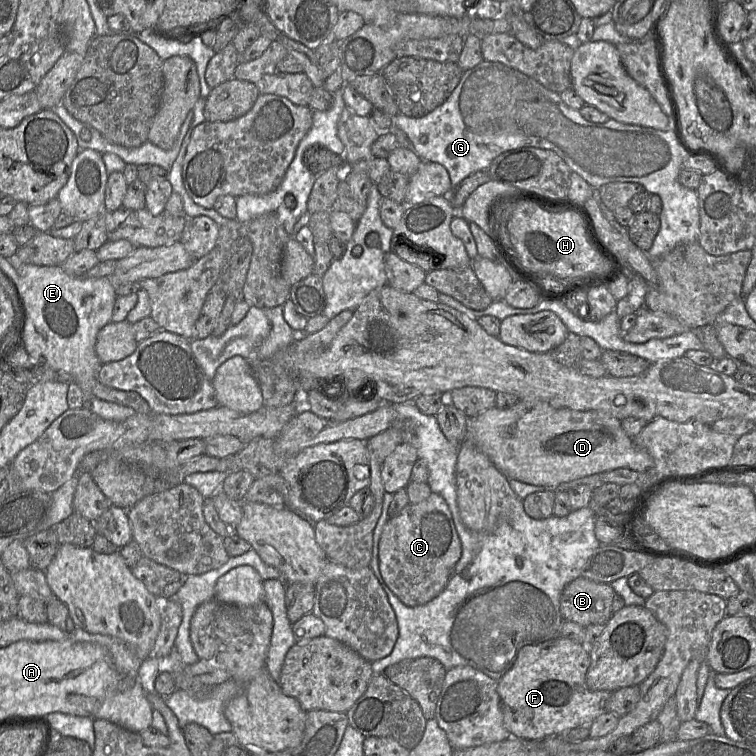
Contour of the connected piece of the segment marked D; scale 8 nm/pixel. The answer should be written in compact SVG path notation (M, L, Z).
M519 399L510 408L499 409L495 406L468 418L465 439L471 439L508 479L545 489L558 489L562 483L615 469L646 472L653 467L652 457L635 445L633 439L624 432L619 419L597 410L554 408L539 399Z

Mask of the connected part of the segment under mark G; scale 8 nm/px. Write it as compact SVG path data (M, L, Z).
M483 60L475 67L465 70L449 97L430 113L419 118L399 113L393 118L393 126L403 130L413 145L415 153L423 160L435 162L449 173L452 188L470 174L488 170L500 154L521 147L549 149L557 153L572 172L579 174L592 188L599 189L610 182L635 182L650 194L657 194L662 201L659 214L660 228L651 248L646 252L654 261L669 253L679 244L699 242L700 215L696 189L679 182L684 155L672 129L657 130L615 119L605 123L593 123L582 117L579 110L568 107L560 94L553 92L533 78L499 62Z

